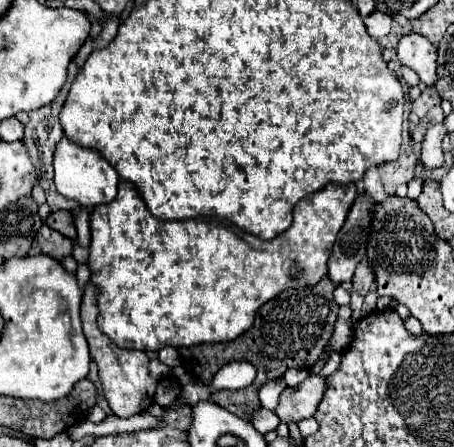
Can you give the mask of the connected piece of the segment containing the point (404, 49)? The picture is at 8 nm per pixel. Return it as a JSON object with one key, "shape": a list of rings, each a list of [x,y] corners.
{"shape":[[[408,33],[398,43],[398,59],[402,65],[410,67],[424,85],[432,87],[438,79],[436,75],[436,47],[418,33]]]}

